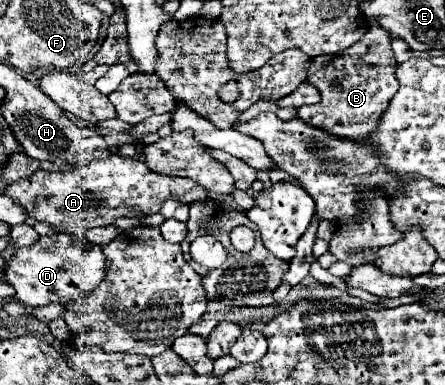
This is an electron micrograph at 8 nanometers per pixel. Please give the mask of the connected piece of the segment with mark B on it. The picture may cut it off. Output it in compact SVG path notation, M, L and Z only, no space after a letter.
M368 29L364 35L364 41L358 41L356 45L348 47L342 55L336 57L316 57L310 63L308 71L308 83L320 89L322 101L318 105L304 105L298 109L298 117L326 133L332 133L334 137L350 139L356 143L368 141L370 133L378 129L382 113L388 109L390 99L398 91L398 79L396 79L396 59L388 45L388 33L380 29Z

